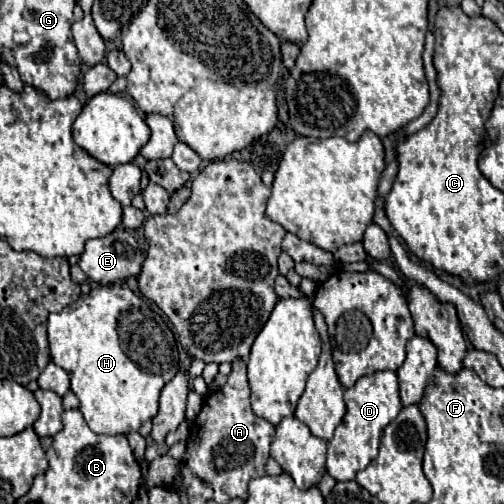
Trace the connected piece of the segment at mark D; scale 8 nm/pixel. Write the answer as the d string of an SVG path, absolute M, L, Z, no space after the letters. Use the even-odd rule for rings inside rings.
M384 370L372 376L362 376L352 388L344 392L344 402L346 402L346 414L342 422L336 426L334 438L328 442L328 460L326 460L328 474L338 482L354 480L354 476L378 456L378 446L384 428L402 410L396 372Z

